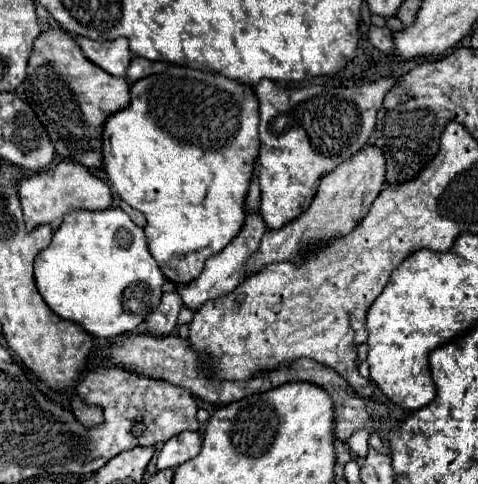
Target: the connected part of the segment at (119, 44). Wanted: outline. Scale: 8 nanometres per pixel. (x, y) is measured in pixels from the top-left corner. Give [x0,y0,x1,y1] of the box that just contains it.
[75,36,133,76]

